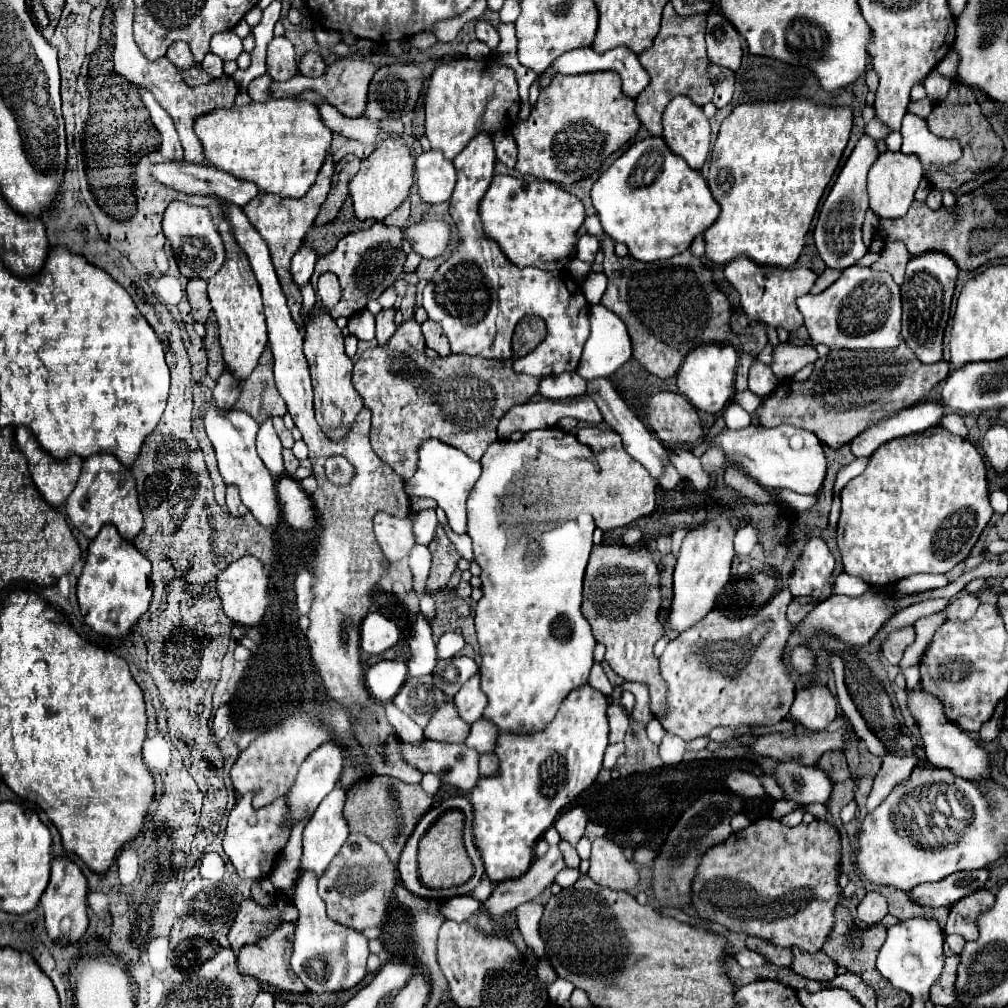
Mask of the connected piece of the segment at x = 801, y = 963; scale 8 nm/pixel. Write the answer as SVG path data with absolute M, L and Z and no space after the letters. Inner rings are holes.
M794 947L792 951L794 951L792 971L796 971L798 975L816 981L832 981L836 977L836 963L824 951L818 951L814 955L804 953L798 947Z

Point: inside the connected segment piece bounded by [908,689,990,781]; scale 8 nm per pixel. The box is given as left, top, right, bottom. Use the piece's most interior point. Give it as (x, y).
(946, 746)

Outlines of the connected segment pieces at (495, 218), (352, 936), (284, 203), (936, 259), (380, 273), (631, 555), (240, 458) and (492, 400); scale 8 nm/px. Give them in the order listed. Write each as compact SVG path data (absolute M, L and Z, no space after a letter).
M494 175L492 185L480 201L480 219L486 237L494 239L502 253L518 267L538 267L544 271L558 271L564 267L568 255L574 249L574 233L584 223L584 207L578 197L560 189L550 181L536 181L536 179L516 179L510 175Z
M304 871L294 889L294 905L300 911L300 919L296 921L296 939L292 951L292 969L302 979L306 989L310 991L346 991L358 985L366 975L366 959L368 939L350 929L340 927L326 915L326 905L318 895L318 875L312 871Z
M328 151L326 153L326 161L318 173L318 179L316 183L310 187L310 191L300 197L300 199L278 199L278 195L258 195L258 199L252 199L246 207L244 207L244 213L248 215L250 223L256 227L256 231L262 235L262 239L266 241L268 249L270 249L270 255L272 255L272 263L276 267L276 275L280 279L280 285L282 285L282 291L288 299L288 309L296 321L296 325L302 329L302 319L300 319L300 307L302 307L302 297L300 297L300 291L298 287L294 285L292 281L292 275L290 275L290 261L292 261L292 255L302 247L302 241L306 237L306 231L312 227L318 211L320 211L320 205L324 203L324 199L328 197L328 191L332 187L332 175L334 175L334 161L332 161L332 153Z
M926 251L926 255L916 255L908 261L902 283L902 337L922 363L936 363L942 359L942 337L950 313L956 277L956 263L940 251Z
M376 221L370 229L350 233L342 237L336 245L336 249L316 261L316 269L312 275L312 287L316 287L316 281L322 273L332 271L338 275L342 285L342 299L340 303L330 309L330 317L352 317L360 313L368 301L378 299L388 287L394 287L394 283L402 277L406 263L406 253L402 251L402 229L388 227L380 221Z
M636 541L632 545L594 545L590 553L590 561L584 575L584 601L582 601L582 613L592 625L594 639L606 647L606 661L612 667L616 675L620 675L624 681L630 683L644 683L650 691L650 709L656 719L666 719L666 681L660 675L660 661L654 655L654 645L660 637L664 637L666 629L658 621L658 613L662 607L660 599L660 569L654 561L652 549Z
M204 401L202 405L204 411L204 427L206 435L214 445L216 457L218 457L218 469L226 485L234 485L240 491L242 503L248 507L248 511L260 521L264 527L276 527L280 519L280 505L276 499L276 489L274 489L274 477L262 463L262 459L256 453L256 433L258 433L258 423L244 411L224 411L218 409L214 401Z
M410 319L398 327L392 339L384 347L374 347L362 353L352 371L352 383L360 397L364 399L364 407L372 411L372 431L370 441L376 455L386 461L404 481L408 481L418 463L416 447L418 443L436 437L446 445L454 445L462 449L470 459L478 461L490 443L494 443L498 421L508 413L510 407L518 403L526 403L536 395L540 377L518 375L512 371L510 359L484 359L484 357L468 357L468 355L448 355L438 359L428 359L424 353L424 337L420 325Z

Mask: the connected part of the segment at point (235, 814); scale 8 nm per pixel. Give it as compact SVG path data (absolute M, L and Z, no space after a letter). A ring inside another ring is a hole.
M250 793L242 795L234 805L234 809L230 811L226 833L224 833L224 851L234 863L240 877L256 881L256 879L264 879L271 873L278 859L278 853L282 853L282 849L288 843L290 827L286 825L288 803L284 797L278 797L274 803L262 809L254 809L252 799L254 795Z

